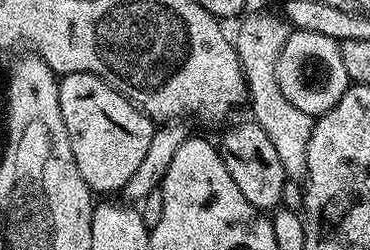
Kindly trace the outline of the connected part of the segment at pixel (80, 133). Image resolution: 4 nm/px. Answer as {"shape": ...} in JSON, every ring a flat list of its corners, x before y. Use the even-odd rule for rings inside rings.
{"shape":[[77,72,61,77,58,82,60,114,72,142,72,154,80,178,91,193,121,193,122,187,136,174,144,154,152,146,156,124,134,103,122,96,111,84,104,83,90,72]]}

